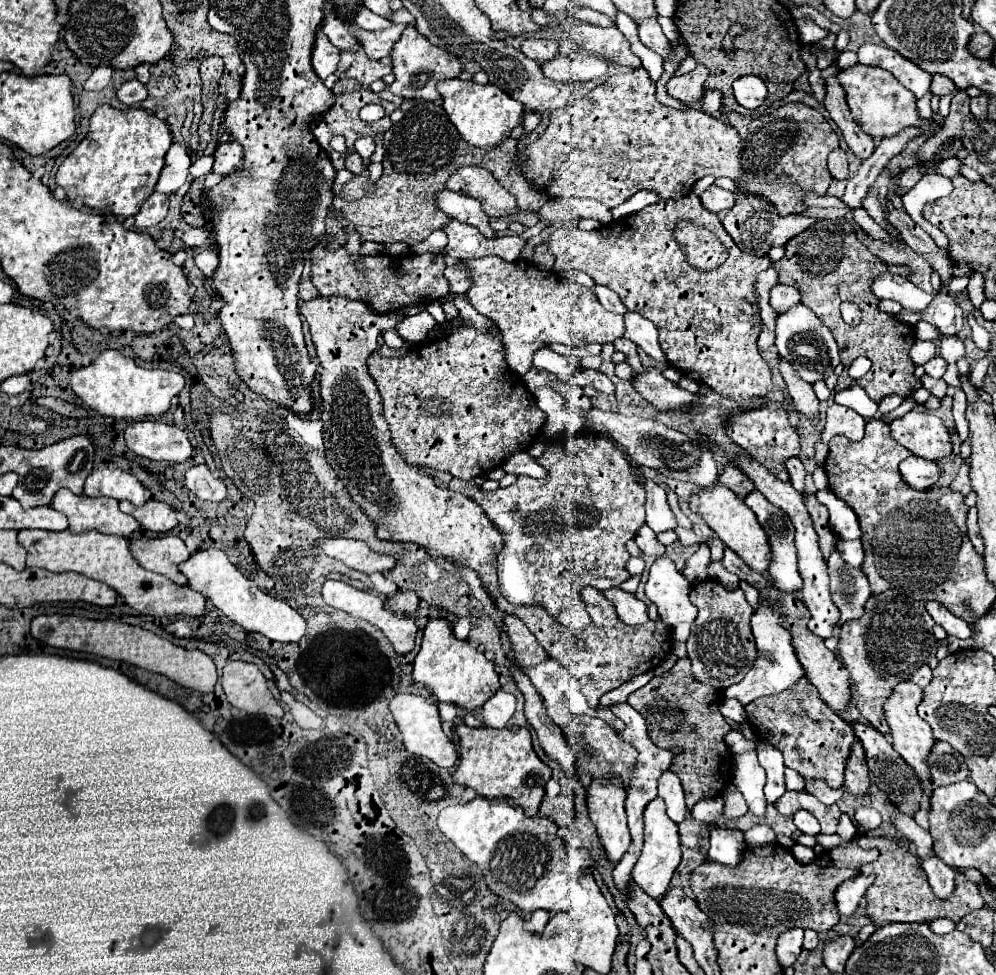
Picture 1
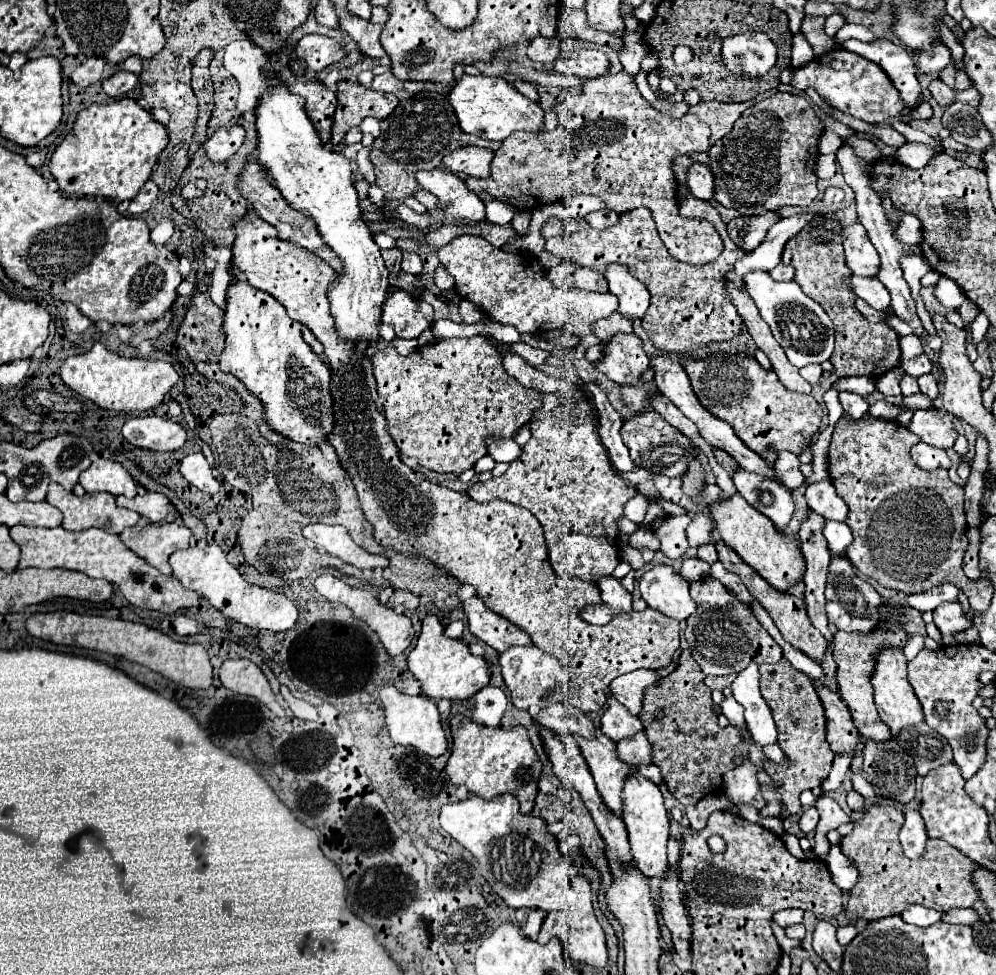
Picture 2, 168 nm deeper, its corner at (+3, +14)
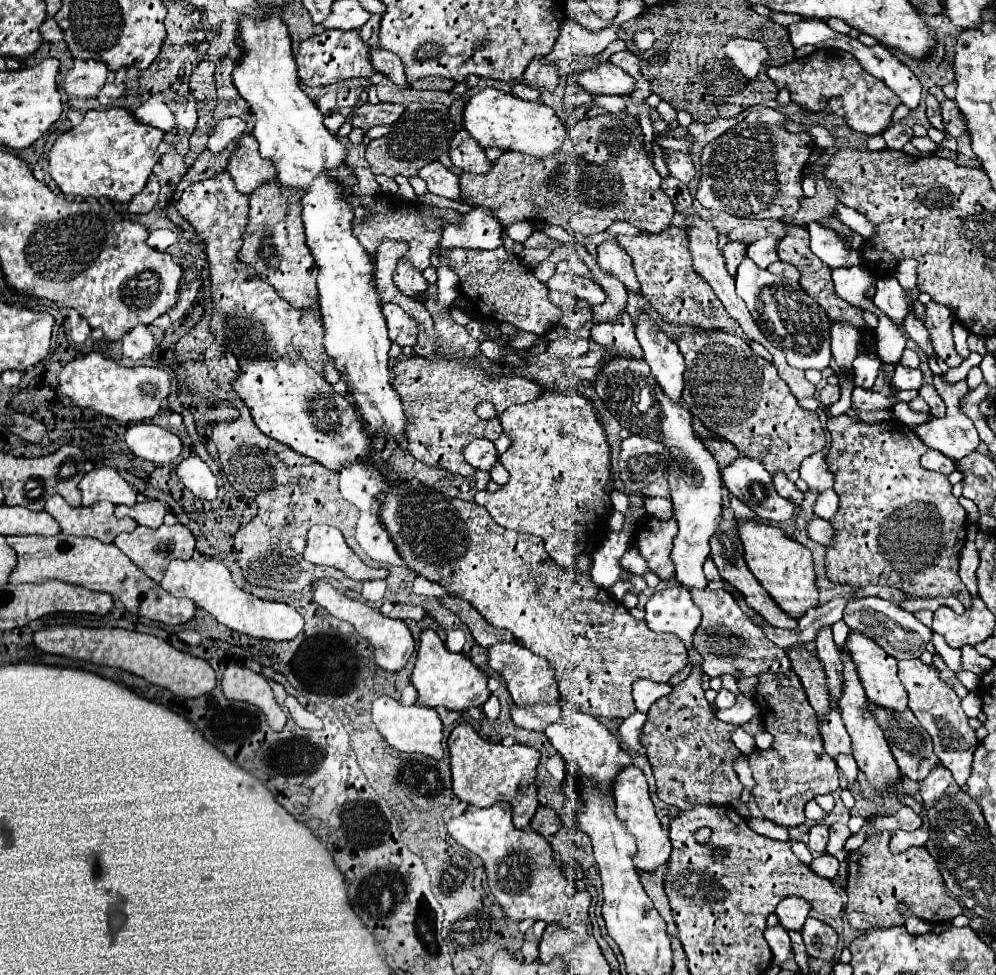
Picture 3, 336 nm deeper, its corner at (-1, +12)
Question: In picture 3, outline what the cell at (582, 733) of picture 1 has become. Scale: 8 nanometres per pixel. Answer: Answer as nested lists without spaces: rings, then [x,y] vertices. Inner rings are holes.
[[[538,704],[538,706],[532,706],[528,710],[512,706],[512,720],[516,726],[542,732],[548,724],[558,722],[560,708],[562,708],[560,704]]]

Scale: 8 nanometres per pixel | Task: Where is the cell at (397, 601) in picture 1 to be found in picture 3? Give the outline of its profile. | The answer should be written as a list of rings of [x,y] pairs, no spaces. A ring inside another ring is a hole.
[[[394,604],[394,610],[390,612],[390,618],[400,618],[400,620],[422,620],[424,614],[426,614],[426,612],[424,612],[422,606]]]

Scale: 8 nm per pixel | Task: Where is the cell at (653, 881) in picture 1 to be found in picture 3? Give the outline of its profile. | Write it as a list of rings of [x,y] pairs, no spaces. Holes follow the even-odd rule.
[[[636,766],[624,768],[620,772],[616,784],[614,784],[614,798],[616,798],[616,816],[618,816],[618,820],[636,838],[636,846],[638,846],[636,868],[642,870],[642,872],[652,872],[652,870],[668,864],[672,844],[670,844],[668,832],[662,828],[662,824],[660,824],[660,820],[656,816],[656,808],[652,804],[650,788],[648,788],[644,772],[640,768],[636,768]]]

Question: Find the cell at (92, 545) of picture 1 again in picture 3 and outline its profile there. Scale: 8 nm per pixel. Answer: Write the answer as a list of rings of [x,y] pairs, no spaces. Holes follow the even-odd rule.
[[[8,536],[8,544],[18,554],[18,566],[10,574],[10,584],[42,582],[48,578],[80,584],[96,592],[108,592],[118,596],[128,612],[146,616],[164,624],[184,624],[194,616],[196,604],[190,598],[176,598],[166,592],[158,582],[148,578],[116,544],[104,544],[96,538],[78,536]]]

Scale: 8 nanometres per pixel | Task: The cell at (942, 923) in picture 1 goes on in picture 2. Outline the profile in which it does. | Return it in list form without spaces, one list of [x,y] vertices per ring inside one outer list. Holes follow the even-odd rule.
[[[908,904],[906,910],[900,914],[904,922],[916,924],[916,926],[932,926],[942,918],[942,912],[918,906],[918,904]]]

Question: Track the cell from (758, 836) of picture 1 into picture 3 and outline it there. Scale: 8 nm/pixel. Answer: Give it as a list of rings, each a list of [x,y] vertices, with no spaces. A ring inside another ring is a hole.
[[[794,670],[762,674],[758,678],[754,698],[760,706],[766,730],[774,736],[774,746],[770,750],[756,750],[748,756],[756,780],[752,794],[764,818],[786,828],[804,824],[804,804],[816,794],[830,794],[838,790],[838,766],[824,752],[816,712],[808,704],[804,686]]]

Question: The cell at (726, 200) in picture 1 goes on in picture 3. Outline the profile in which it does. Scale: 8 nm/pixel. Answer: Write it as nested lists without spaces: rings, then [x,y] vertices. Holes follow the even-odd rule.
[[[666,150],[666,162],[668,162],[670,174],[674,178],[682,180],[684,184],[690,184],[692,180],[698,180],[698,168],[696,168],[694,160],[688,154]]]

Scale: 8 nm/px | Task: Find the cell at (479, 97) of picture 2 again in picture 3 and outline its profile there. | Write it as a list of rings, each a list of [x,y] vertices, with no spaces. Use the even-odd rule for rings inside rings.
[[[484,88],[474,94],[464,106],[462,124],[482,148],[498,146],[502,150],[516,150],[532,156],[548,156],[568,138],[568,130],[550,106],[542,102],[526,102],[498,88]]]

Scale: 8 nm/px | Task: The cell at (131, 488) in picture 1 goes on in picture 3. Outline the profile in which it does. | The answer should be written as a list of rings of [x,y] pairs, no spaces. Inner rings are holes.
[[[108,466],[88,472],[80,480],[78,488],[82,492],[82,506],[90,506],[100,500],[108,500],[112,504],[134,506],[136,496],[138,496],[138,490],[132,488],[116,470]]]

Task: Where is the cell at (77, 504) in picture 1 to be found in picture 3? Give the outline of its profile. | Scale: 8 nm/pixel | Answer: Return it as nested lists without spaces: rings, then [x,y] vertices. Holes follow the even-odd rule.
[[[54,494],[46,500],[44,510],[58,520],[64,534],[92,536],[102,542],[114,542],[120,532],[132,532],[138,526],[132,518],[116,518],[110,502],[72,508],[62,496]]]

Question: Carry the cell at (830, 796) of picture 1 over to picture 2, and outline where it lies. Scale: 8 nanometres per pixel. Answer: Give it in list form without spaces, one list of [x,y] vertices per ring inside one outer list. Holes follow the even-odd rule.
[[[851,754],[835,755],[830,776],[824,780],[822,790],[836,790],[836,788],[842,784],[842,778],[844,778],[844,774],[846,774],[848,768],[850,768],[850,760],[852,760],[852,758],[854,758],[854,756]]]

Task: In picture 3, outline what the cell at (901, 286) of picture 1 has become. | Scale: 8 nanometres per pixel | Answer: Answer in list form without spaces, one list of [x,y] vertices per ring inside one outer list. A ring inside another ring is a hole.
[[[816,222],[808,224],[810,232],[810,248],[812,252],[830,268],[844,268],[844,266],[862,266],[864,256],[860,250],[846,248],[844,240],[838,236],[836,230],[824,228]]]

